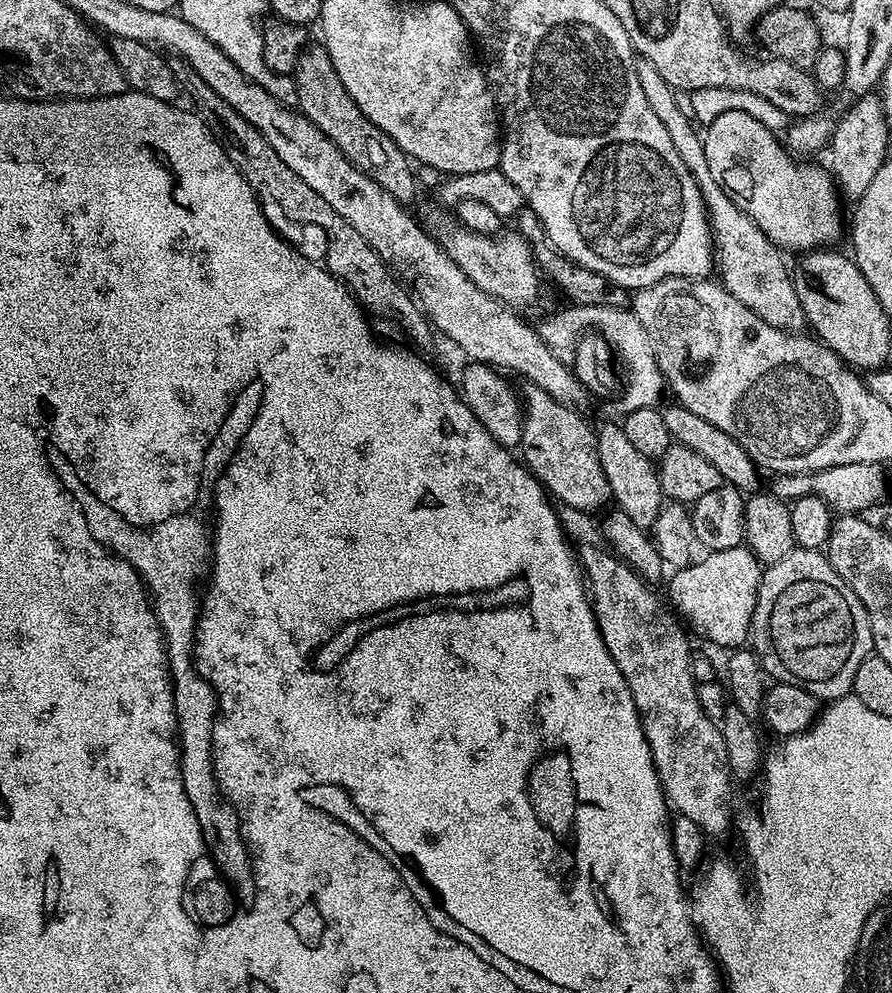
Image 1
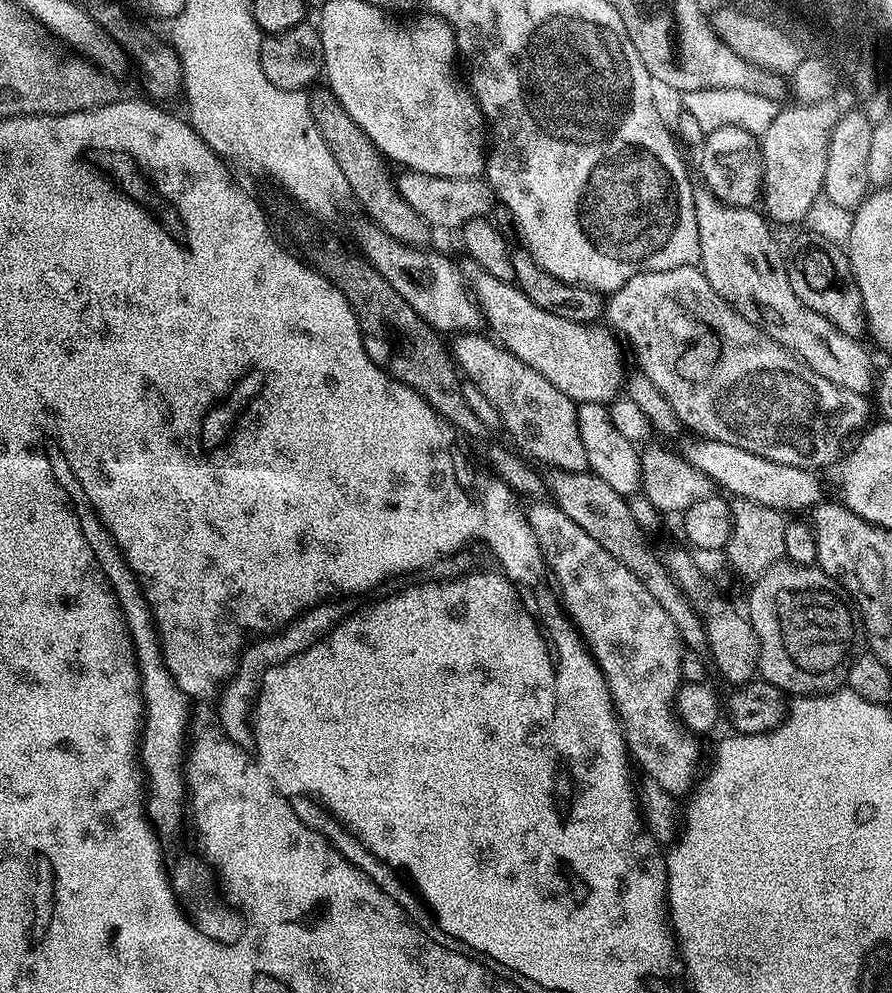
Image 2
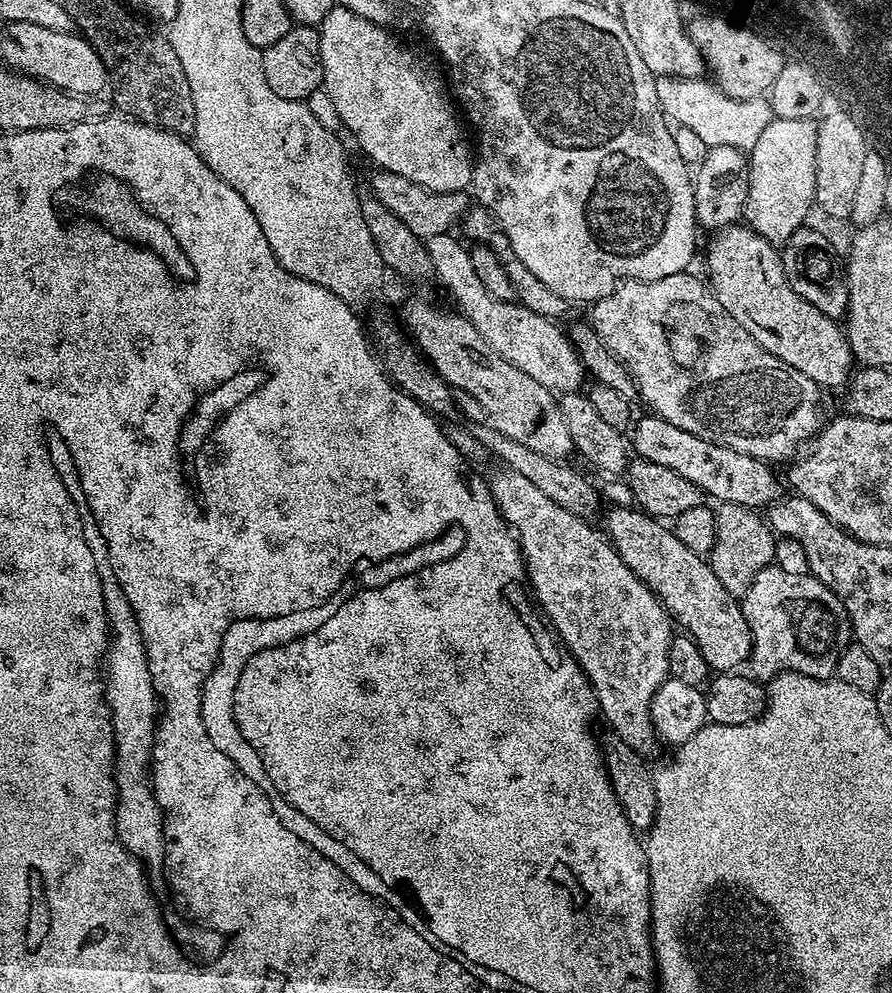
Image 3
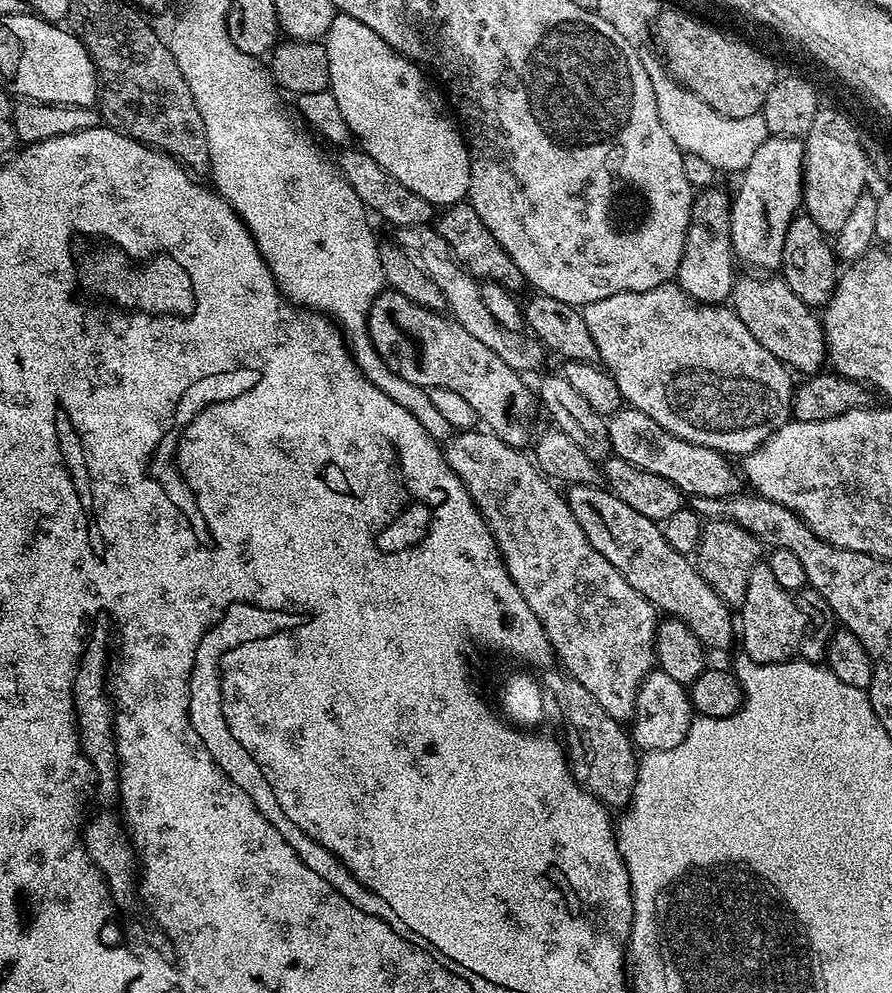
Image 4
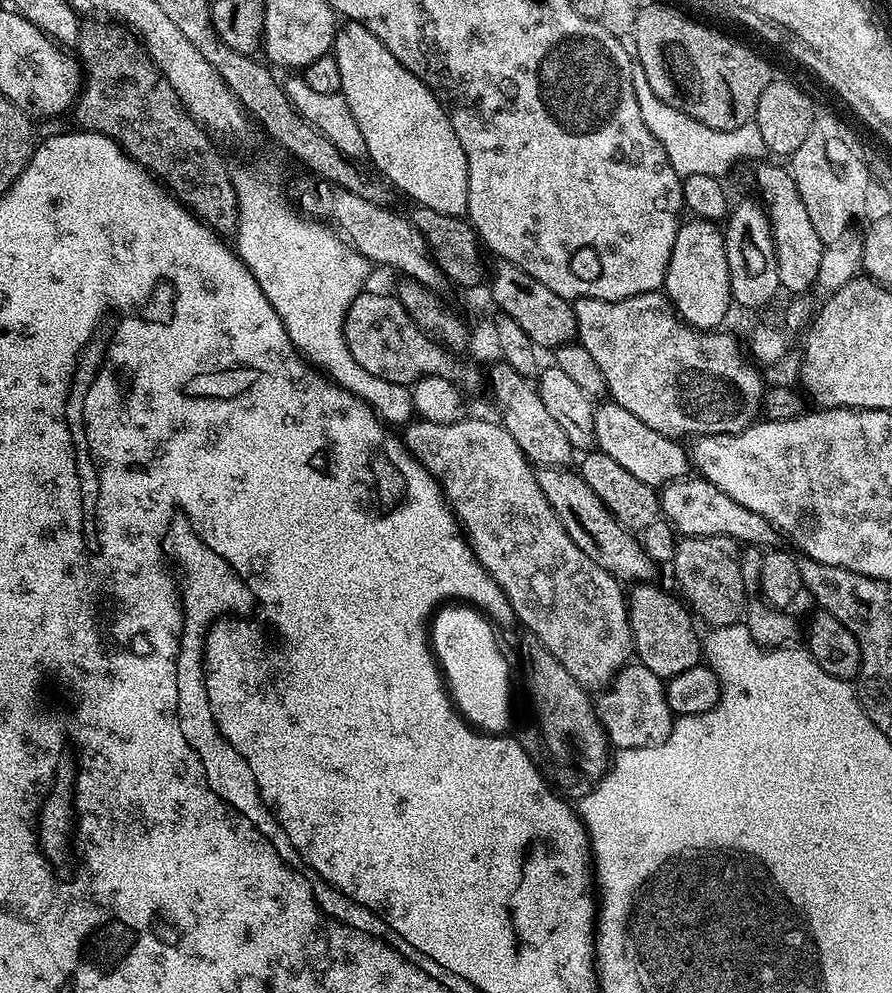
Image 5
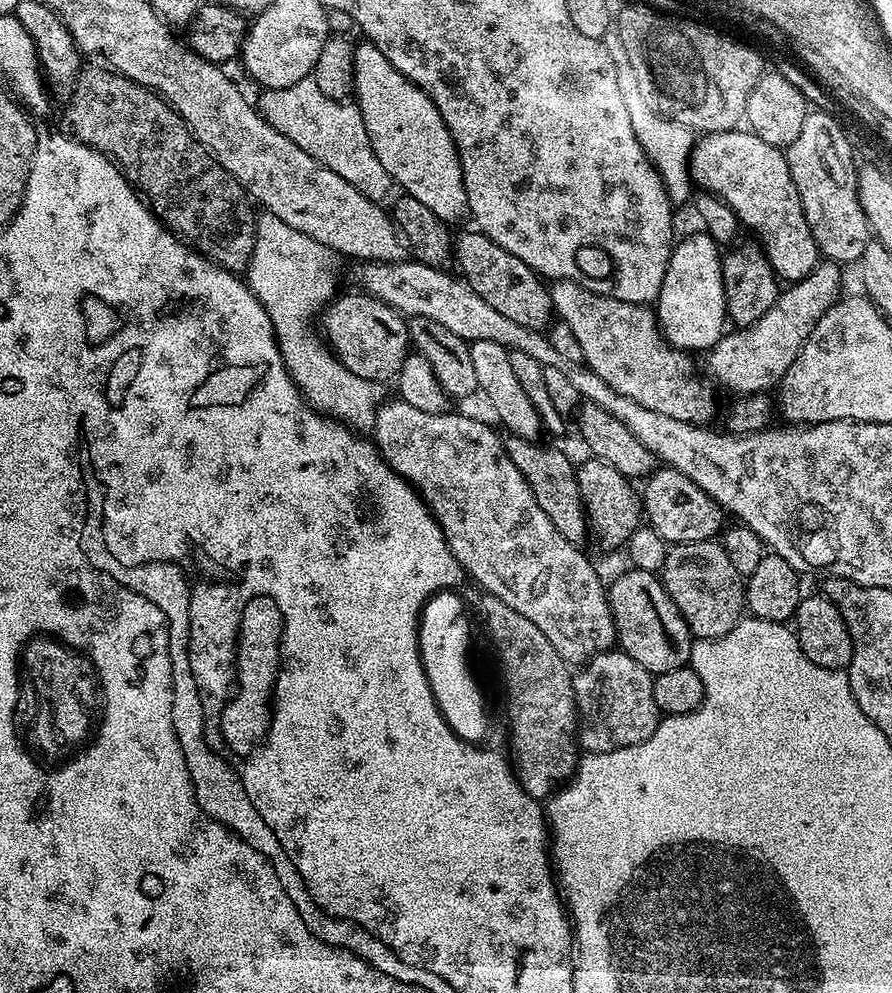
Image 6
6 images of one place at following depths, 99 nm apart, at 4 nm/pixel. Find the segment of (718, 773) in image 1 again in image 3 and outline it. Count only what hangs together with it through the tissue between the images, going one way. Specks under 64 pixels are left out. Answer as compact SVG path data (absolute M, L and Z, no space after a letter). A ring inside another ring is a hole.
M506 466L499 470L501 472L490 476L492 497L496 499L505 524L514 530L535 603L560 643L583 670L596 696L599 715L608 719L611 731L639 756L651 757L651 752L658 745L658 737L650 718L650 702L658 686L669 679L670 646L674 635L672 617L660 599L633 574L626 562L622 562L611 543L588 525L591 523L587 519L570 514L570 510L558 506L558 502L550 502L550 498L546 498L546 494L542 494L542 490L538 490L538 486L532 485L527 478L522 478L522 474Z

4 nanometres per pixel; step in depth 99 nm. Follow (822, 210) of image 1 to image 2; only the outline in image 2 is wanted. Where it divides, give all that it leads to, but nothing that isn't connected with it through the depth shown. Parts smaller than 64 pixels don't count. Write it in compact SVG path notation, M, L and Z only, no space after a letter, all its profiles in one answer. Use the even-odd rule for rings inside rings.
M722 126L705 135L699 152L703 183L719 200L727 204L752 206L761 199L764 166L757 137L738 126Z

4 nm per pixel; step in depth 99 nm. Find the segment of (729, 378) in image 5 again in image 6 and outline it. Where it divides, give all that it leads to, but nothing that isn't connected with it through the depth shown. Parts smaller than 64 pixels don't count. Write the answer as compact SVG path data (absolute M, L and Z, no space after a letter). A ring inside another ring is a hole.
M557 280L550 291L555 315L574 330L574 338L582 346L584 364L606 386L618 390L618 394L626 394L626 398L632 398L638 406L646 406L646 410L666 414L666 418L701 426L712 422L708 420L716 416L713 385L696 373L689 353L668 343L651 307L600 296L574 280Z

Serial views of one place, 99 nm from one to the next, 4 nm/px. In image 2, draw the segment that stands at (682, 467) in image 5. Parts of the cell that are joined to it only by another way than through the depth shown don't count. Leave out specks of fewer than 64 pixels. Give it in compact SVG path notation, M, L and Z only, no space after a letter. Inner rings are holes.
M700 438L695 442L697 444L692 444L686 449L689 462L698 466L702 474L710 477L717 489L725 488L720 490L725 493L732 492L733 497L750 498L750 502L759 502L762 506L770 506L770 510L778 510L785 514L807 513L825 499L824 484L811 468L770 462L758 454L750 454L750 450L742 450L726 442L707 438Z

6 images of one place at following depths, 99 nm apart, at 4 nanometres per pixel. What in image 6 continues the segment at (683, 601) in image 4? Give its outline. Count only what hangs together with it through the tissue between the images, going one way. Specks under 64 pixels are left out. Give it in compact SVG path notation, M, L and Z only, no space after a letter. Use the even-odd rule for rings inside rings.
M512 434L504 440L504 449L508 451L509 458L518 466L522 478L530 486L538 506L554 522L558 534L566 538L572 544L583 545L584 539L589 539L590 525L588 515L584 513L584 503L580 501L580 491L576 481L577 465L568 461L568 456L564 452L559 452L556 448L543 448L536 440L523 440L521 436Z

